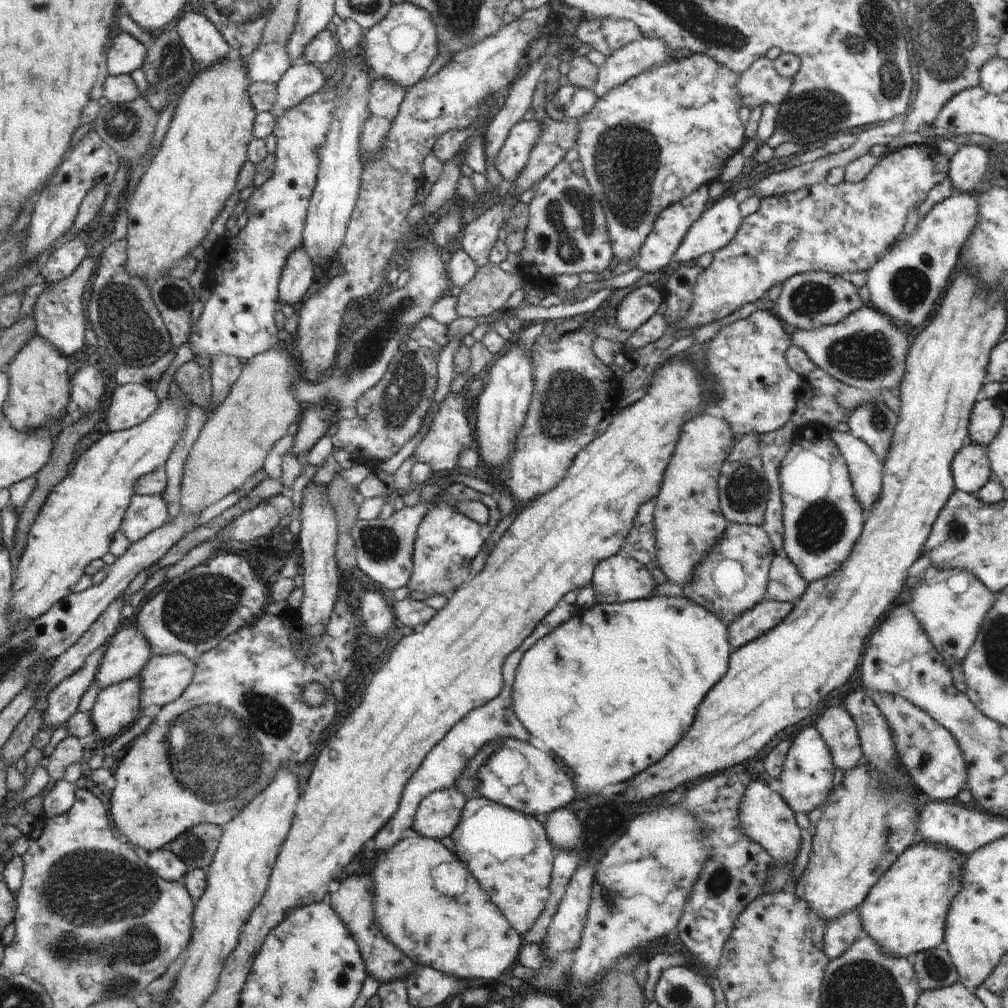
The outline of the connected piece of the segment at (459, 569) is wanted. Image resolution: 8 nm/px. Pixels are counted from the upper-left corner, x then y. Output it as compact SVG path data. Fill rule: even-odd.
M453 483L434 496L428 512L417 528L413 544L413 571L407 587L418 597L447 594L450 590L467 585L471 580L470 566L475 556L501 521L498 500L490 495L468 487L464 483ZM469 501L483 501L490 510L488 524L478 524L458 510L458 504Z

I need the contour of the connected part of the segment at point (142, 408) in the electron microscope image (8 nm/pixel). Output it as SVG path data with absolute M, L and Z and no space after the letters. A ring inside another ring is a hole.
M140 383L118 385L103 419L110 431L127 431L146 422L158 406L153 387Z

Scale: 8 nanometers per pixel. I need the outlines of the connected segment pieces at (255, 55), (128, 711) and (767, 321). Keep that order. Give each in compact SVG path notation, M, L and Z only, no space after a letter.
M268 42L268 44L260 43L255 48L248 57L246 66L252 83L270 82L277 85L282 75L293 64L286 52L285 43Z
M140 679L130 680L103 688L90 712L94 724L94 737L100 740L117 736L118 732L140 717Z
M758 310L747 318L736 320L728 326L722 326L705 350L706 366L712 374L712 384L720 396L718 408L724 412L722 419L731 424L737 437L750 433L776 431L790 420L805 387L803 378L794 372L786 362L786 351L792 344L790 334L783 329L780 319L770 311Z

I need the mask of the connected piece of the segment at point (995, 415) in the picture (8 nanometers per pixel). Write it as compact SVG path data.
M995 399L976 401L970 414L968 442L987 447L1002 426L1002 411Z

